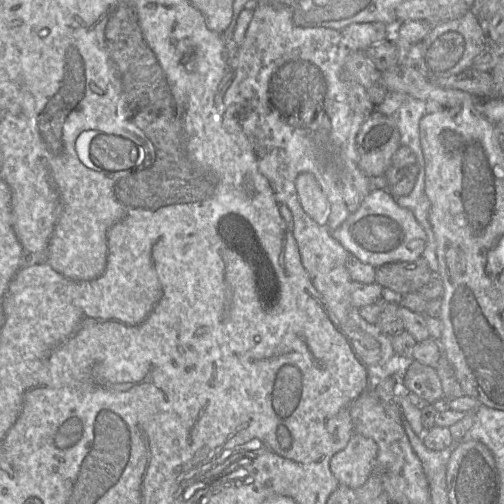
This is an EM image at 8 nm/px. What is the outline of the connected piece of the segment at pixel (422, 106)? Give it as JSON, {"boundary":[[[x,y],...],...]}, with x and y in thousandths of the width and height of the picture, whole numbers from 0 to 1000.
{"boundary":[[[772,181],[762,202],[752,214],[788,250],[794,264],[794,286],[812,292],[825,308],[825,321],[831,327],[831,341],[843,341],[841,308],[833,282],[833,238],[845,226],[877,220],[883,212],[863,200],[839,200],[825,196],[810,187]]]}

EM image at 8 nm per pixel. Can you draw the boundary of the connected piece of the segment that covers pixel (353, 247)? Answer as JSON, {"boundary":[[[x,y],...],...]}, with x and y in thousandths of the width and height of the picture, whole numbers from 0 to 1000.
{"boundary":[[[742,375],[712,413],[657,466],[712,518],[748,532],[782,520],[823,518],[845,488],[847,466],[821,425],[794,411],[768,375]]]}

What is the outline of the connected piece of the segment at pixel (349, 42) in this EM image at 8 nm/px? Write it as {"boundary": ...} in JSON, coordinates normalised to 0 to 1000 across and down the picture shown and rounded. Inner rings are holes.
{"boundary":[[[754,44],[702,46],[681,60],[677,71],[694,101],[722,103],[738,89],[770,79],[766,48]]]}

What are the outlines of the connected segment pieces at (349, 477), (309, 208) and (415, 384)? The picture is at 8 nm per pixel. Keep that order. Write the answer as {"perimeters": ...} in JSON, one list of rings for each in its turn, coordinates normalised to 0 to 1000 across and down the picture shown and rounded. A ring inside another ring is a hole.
{"perimeters":[[[[700,859],[687,887],[659,905],[655,935],[673,962],[704,972],[736,942],[748,897],[750,887],[736,869]]],[[[613,341],[595,343],[585,357],[585,371],[607,425],[635,446],[647,446],[655,405],[625,351]]],[[[817,714],[800,746],[800,764],[851,802],[879,788],[879,772],[865,730]]]]}

